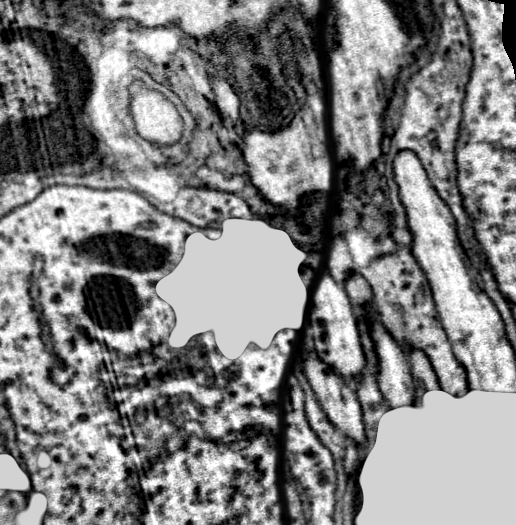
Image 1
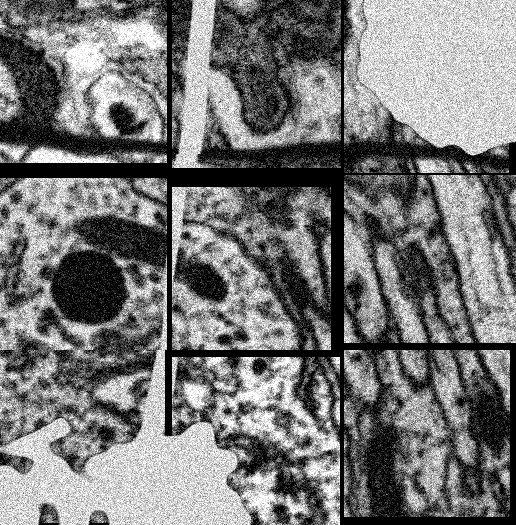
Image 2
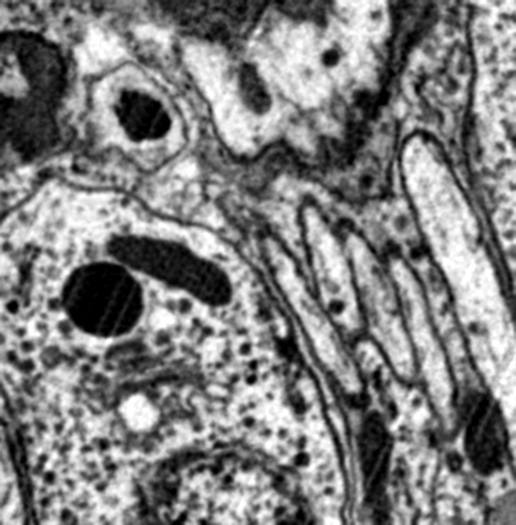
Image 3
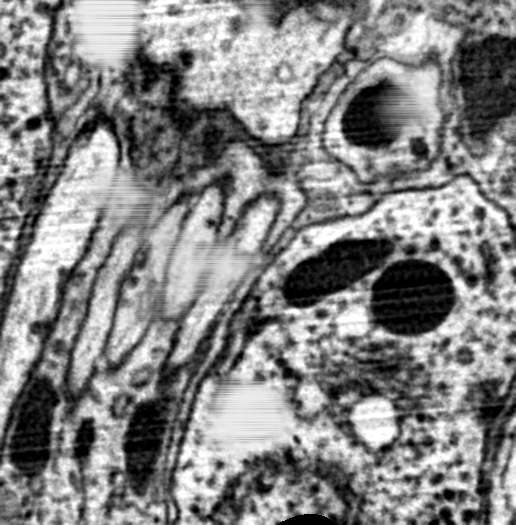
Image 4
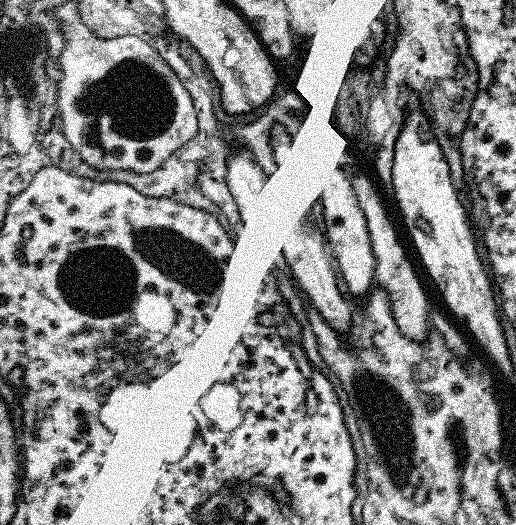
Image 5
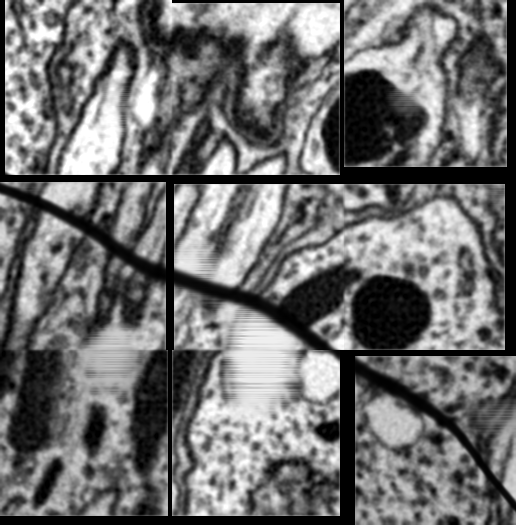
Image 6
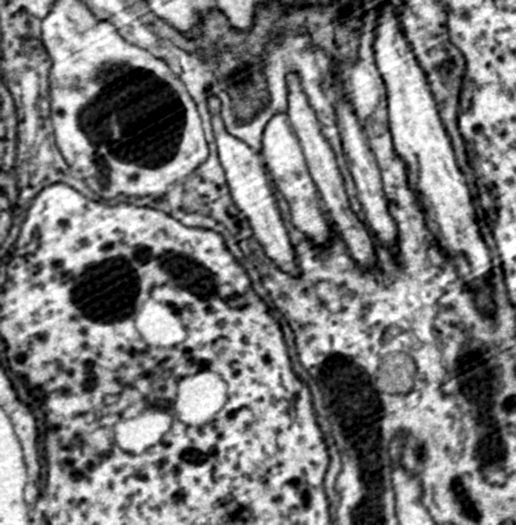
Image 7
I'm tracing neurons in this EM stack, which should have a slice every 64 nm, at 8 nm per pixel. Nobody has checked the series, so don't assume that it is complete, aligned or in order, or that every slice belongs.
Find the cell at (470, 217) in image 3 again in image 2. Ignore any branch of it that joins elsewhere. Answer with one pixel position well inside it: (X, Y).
(497, 314)

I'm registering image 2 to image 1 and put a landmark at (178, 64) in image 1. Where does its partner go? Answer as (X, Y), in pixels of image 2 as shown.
(153, 58)

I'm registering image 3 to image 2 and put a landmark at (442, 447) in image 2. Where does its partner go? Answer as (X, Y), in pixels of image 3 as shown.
(431, 461)

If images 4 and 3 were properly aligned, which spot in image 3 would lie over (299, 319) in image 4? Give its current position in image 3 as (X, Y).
(216, 319)

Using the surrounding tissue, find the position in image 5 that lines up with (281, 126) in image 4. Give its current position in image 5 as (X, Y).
(232, 108)

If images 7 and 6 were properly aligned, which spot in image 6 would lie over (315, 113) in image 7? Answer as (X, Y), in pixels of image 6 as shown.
(189, 124)

